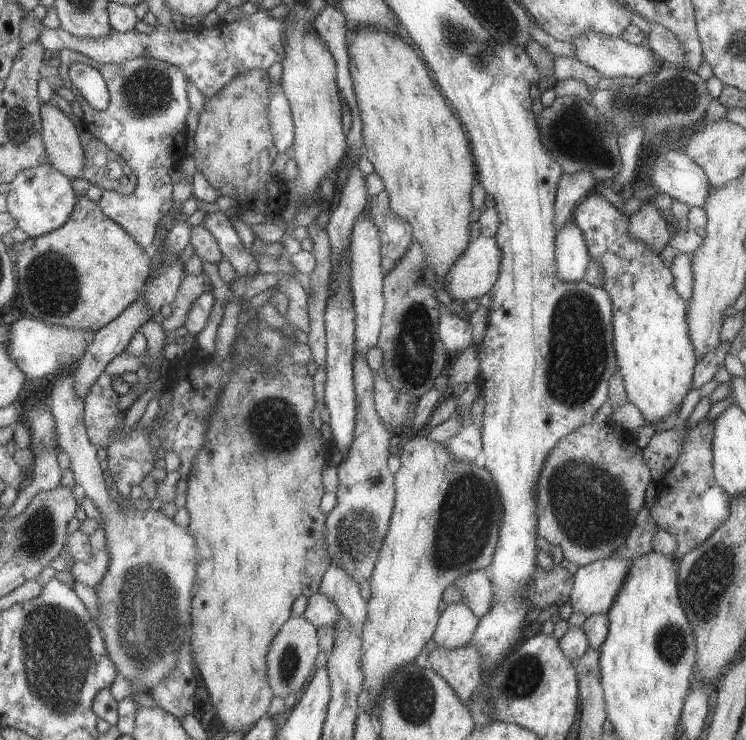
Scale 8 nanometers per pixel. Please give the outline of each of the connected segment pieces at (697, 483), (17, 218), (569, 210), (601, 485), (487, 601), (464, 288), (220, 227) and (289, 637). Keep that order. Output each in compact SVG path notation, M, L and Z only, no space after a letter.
M703 418L685 436L673 467L663 476L661 493L650 510L654 524L671 534L677 547L675 560L702 544L730 514L730 497L717 485L712 472L712 439L714 420Z
M42 163L15 174L6 195L6 212L13 218L16 228L27 237L36 238L60 228L71 215L76 198L71 181L49 164Z
M582 171L574 174L562 174L559 178L554 201L553 229L557 232L573 217L575 206L585 199L585 194L597 183L591 174Z
M592 421L590 424L582 425L580 428L567 434L563 439L560 439L546 457L543 469L541 470L541 475L539 476L536 485L537 535L540 539L545 540L551 545L552 548L559 547L560 558L567 559L570 563L577 565L578 568L597 561L598 559L607 559L625 544L631 528L635 525L638 513L644 508L645 489L651 480L650 471L643 459L643 452L636 444L622 438L622 436L615 432L607 422L604 424L596 424Z
M480 570L469 572L455 586L460 591L462 602L478 620L491 609L493 586L486 578L485 573Z
M479 235L446 273L443 294L455 301L479 299L498 278L501 252L494 237Z
M223 211L205 214L201 225L214 237L222 259L229 262L238 277L258 274L253 252L243 248L240 237Z
M302 615L291 616L281 629L274 635L267 652L267 674L269 687L274 697L287 697L291 692L299 696L309 677L313 674L312 667L319 654L317 629L315 629Z

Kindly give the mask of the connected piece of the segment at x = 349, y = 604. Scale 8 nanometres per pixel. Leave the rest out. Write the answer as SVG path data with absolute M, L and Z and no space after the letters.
M331 563L323 574L318 592L331 600L349 624L361 624L367 615L365 600L353 577L339 565Z

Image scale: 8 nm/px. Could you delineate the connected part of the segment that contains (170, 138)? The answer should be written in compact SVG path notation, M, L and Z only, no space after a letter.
M62 49L59 54L59 66L57 67L58 75L63 81L63 85L67 89L72 89L72 85L70 84L70 80L68 78L68 67L74 63L82 63L88 65L89 67L95 68L103 78L105 82L107 91L108 91L108 106L105 108L105 111L95 111L88 103L84 101L80 101L81 111L83 112L81 118L81 126L83 126L84 130L87 130L89 134L91 134L95 139L98 139L102 144L105 144L107 148L109 148L112 152L115 152L118 156L123 158L123 161L132 169L134 176L136 177L135 189L129 195L119 195L114 191L105 191L101 190L101 198L96 202L97 207L103 212L104 216L107 216L107 219L110 219L112 222L115 222L118 226L121 226L122 230L125 230L133 238L133 241L140 245L143 249L147 248L153 242L153 238L155 235L156 228L158 226L159 220L166 214L173 212L175 203L172 201L172 184L170 180L170 176L167 174L169 170L175 170L177 168L177 164L185 157L184 150L186 146L186 123L185 116L187 116L189 108L189 102L187 101L187 90L185 87L187 86L186 77L175 67L160 61L153 61L152 59L138 57L135 59L125 60L121 63L99 63L98 61L89 59L88 57L82 56L77 52Z

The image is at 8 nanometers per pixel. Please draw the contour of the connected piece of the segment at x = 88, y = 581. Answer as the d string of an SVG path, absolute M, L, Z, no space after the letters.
M93 534L88 536L91 557L83 561L75 561L71 566L70 573L75 581L80 581L88 587L95 588L101 581L108 566L108 555L106 543L103 538L93 538Z

